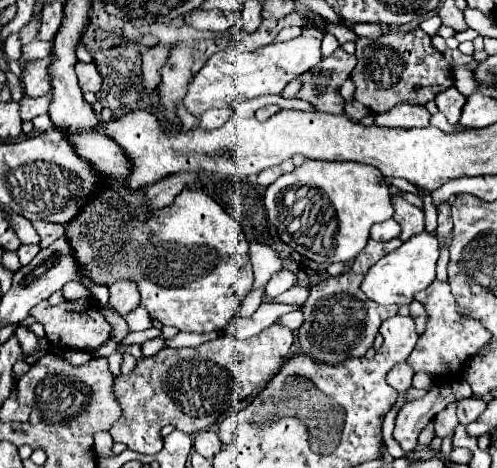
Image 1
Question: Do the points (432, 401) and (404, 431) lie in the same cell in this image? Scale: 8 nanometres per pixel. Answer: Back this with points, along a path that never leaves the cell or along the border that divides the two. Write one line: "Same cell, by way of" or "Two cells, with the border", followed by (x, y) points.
Same cell, by way of (415, 414)

